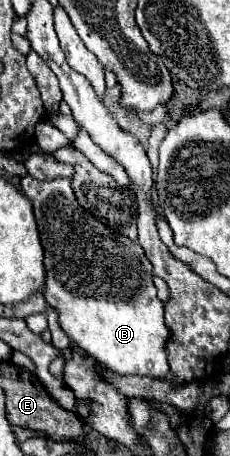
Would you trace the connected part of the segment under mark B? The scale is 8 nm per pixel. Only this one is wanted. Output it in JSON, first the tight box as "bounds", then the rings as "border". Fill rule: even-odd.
{"bounds":[21,174,173,378],"border":[[[27,174],[21,178],[21,192],[33,200],[33,212],[41,232],[47,264],[45,298],[49,306],[57,308],[59,324],[71,342],[117,374],[165,378],[171,372],[167,362],[167,344],[173,334],[165,324],[163,302],[157,298],[157,290],[153,286],[153,266],[143,248],[127,236],[111,232],[85,212],[75,202],[71,182],[65,178],[41,182]]]}

